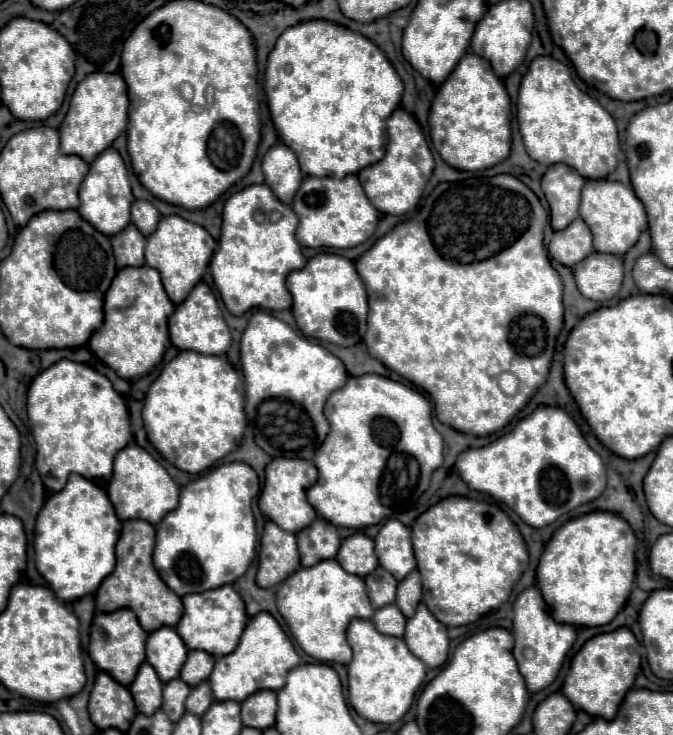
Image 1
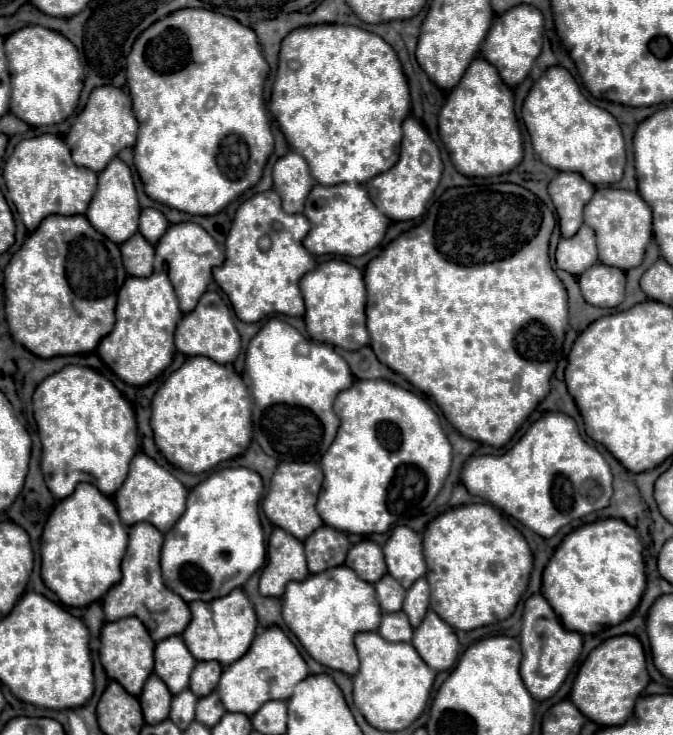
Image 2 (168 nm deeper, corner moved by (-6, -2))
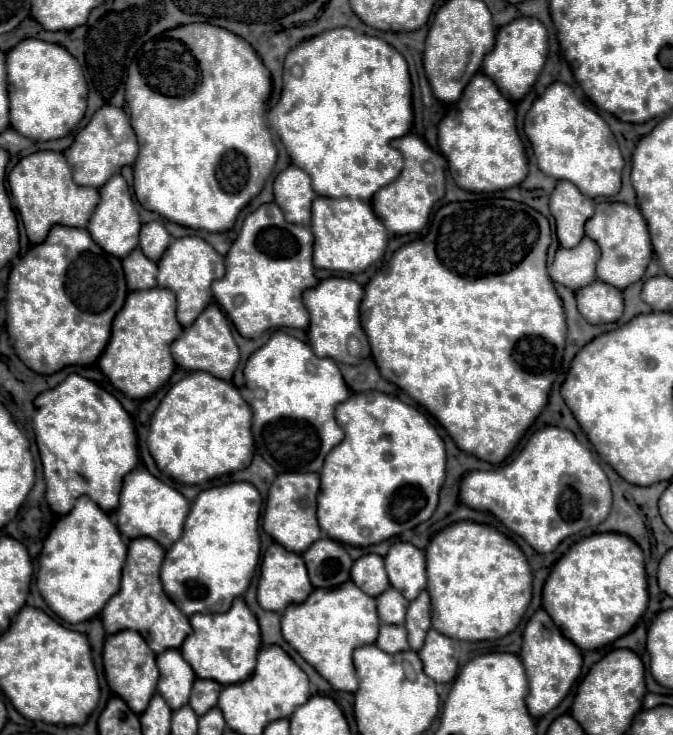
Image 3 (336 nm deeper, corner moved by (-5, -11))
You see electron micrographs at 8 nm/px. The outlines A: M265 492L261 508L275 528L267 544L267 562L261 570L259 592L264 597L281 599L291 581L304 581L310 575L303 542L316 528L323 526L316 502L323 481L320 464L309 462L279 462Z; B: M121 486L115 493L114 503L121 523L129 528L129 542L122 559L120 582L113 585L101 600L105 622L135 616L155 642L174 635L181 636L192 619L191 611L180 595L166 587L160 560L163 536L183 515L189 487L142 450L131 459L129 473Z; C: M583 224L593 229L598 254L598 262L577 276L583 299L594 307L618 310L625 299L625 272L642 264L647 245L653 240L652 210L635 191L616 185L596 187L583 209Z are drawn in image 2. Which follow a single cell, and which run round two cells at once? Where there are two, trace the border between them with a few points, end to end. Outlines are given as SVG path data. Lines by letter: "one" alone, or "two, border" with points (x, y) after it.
A: two, border (275, 528), (283, 528), (303, 541)
B: two, border (130, 528), (135, 522), (149, 522), (163, 535)
C: two, border (598, 262), (618, 267), (624, 272)

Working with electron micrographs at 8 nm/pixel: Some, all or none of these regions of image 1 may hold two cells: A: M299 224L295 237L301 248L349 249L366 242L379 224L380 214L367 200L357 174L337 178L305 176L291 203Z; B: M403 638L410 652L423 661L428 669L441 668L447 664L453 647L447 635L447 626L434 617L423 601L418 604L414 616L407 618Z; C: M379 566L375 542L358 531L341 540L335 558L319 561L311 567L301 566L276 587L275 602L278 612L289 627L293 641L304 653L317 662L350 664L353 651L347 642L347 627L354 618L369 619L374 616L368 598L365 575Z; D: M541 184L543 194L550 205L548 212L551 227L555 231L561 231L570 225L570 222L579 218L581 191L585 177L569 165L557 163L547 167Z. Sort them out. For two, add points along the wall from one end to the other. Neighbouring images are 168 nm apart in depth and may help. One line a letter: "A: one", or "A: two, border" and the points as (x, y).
A: one
B: one
C: two, border (335, 558), (347, 572), (362, 578)
D: one

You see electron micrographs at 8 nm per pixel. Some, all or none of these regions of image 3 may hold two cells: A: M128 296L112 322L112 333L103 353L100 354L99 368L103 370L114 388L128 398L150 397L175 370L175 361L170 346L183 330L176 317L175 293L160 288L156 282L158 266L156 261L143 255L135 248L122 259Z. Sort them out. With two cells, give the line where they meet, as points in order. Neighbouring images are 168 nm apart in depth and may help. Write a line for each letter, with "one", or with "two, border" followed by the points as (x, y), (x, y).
A: two, border (157, 286), (142, 289), (128, 291)

